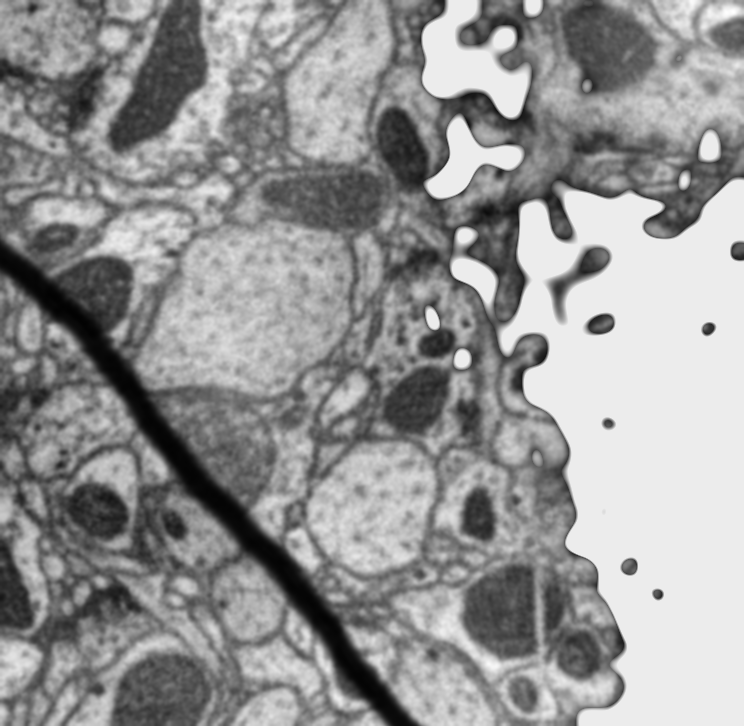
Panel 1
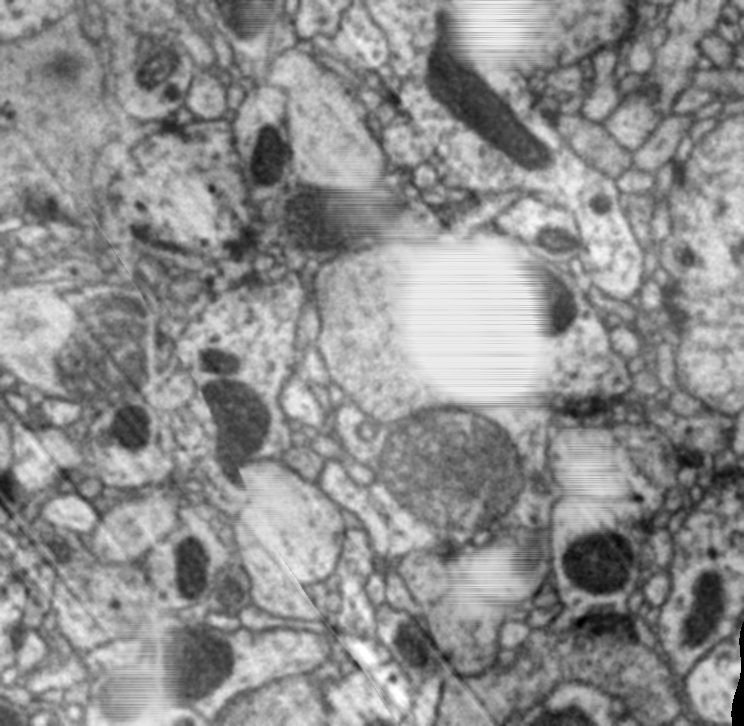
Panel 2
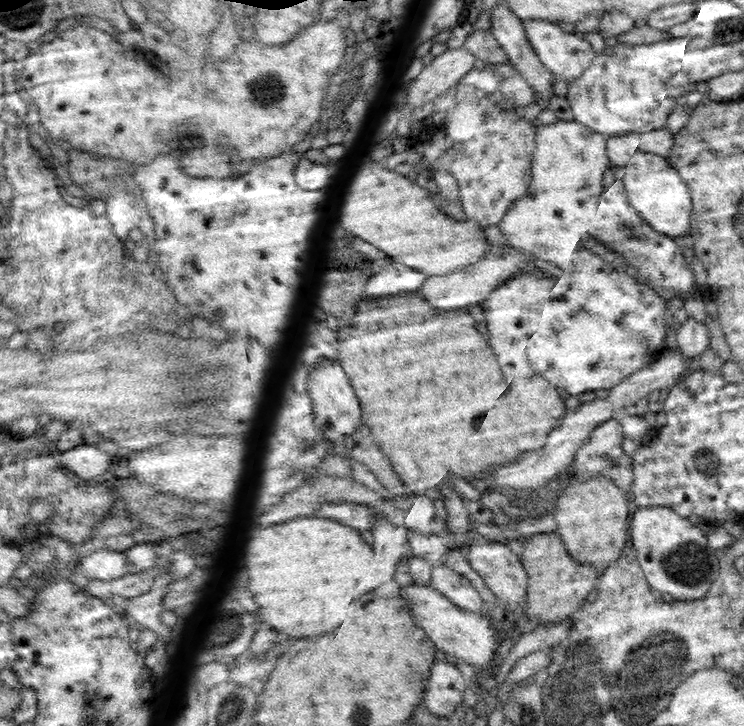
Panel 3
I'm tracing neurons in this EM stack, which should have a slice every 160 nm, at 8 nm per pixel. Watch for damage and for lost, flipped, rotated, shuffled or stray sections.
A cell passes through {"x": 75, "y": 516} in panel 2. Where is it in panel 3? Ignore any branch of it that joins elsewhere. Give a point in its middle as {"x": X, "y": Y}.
{"x": 106, "y": 565}

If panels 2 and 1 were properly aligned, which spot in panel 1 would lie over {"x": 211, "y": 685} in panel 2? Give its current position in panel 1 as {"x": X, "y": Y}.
{"x": 489, "y": 638}

